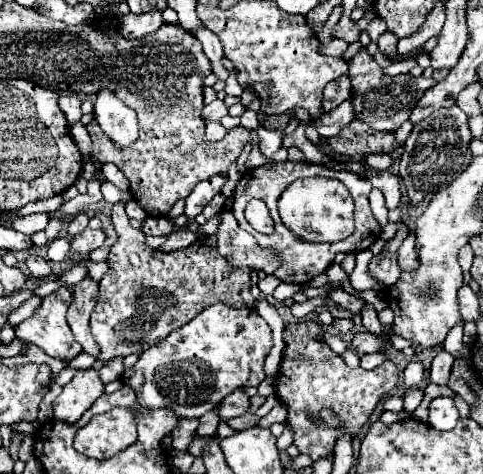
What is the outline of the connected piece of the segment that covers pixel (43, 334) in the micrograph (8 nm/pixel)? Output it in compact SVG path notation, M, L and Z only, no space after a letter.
M59 288L45 296L41 310L17 326L17 338L39 346L51 358L59 358L63 362L75 358L81 352L81 344L73 342L73 334L65 318L69 302L71 292L67 288Z

